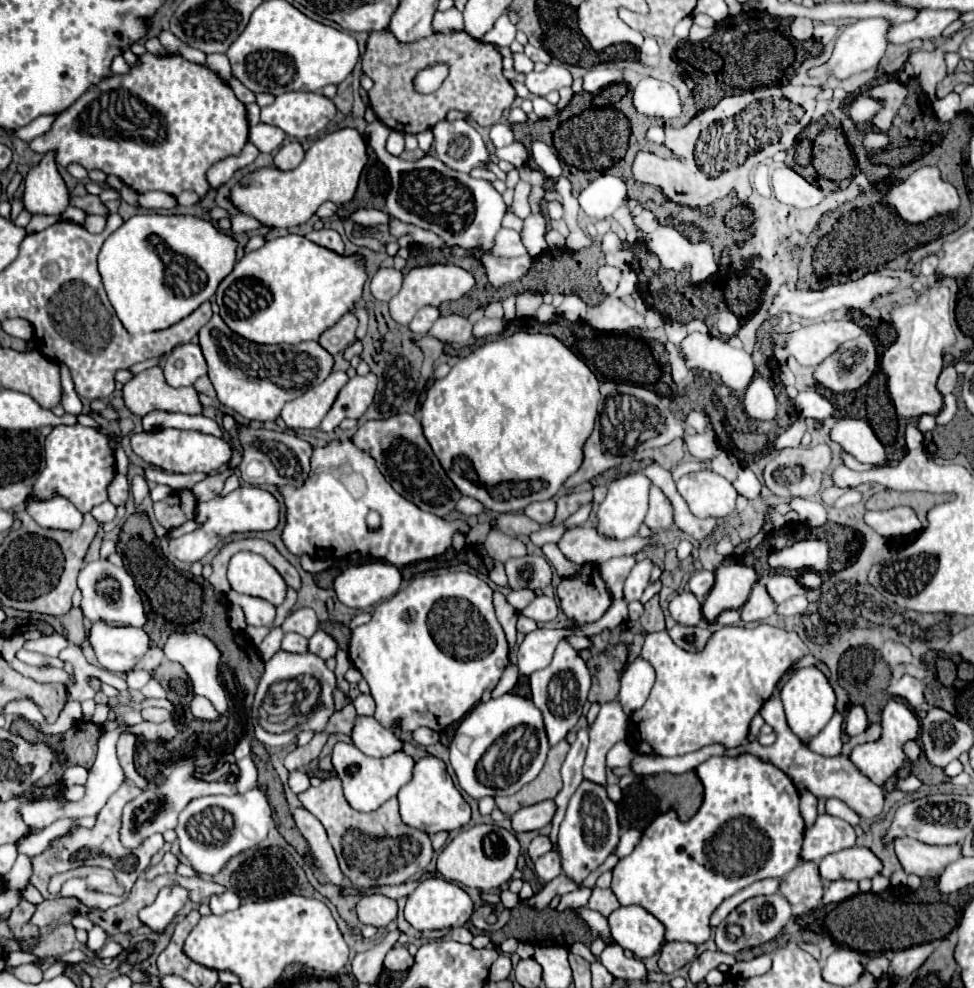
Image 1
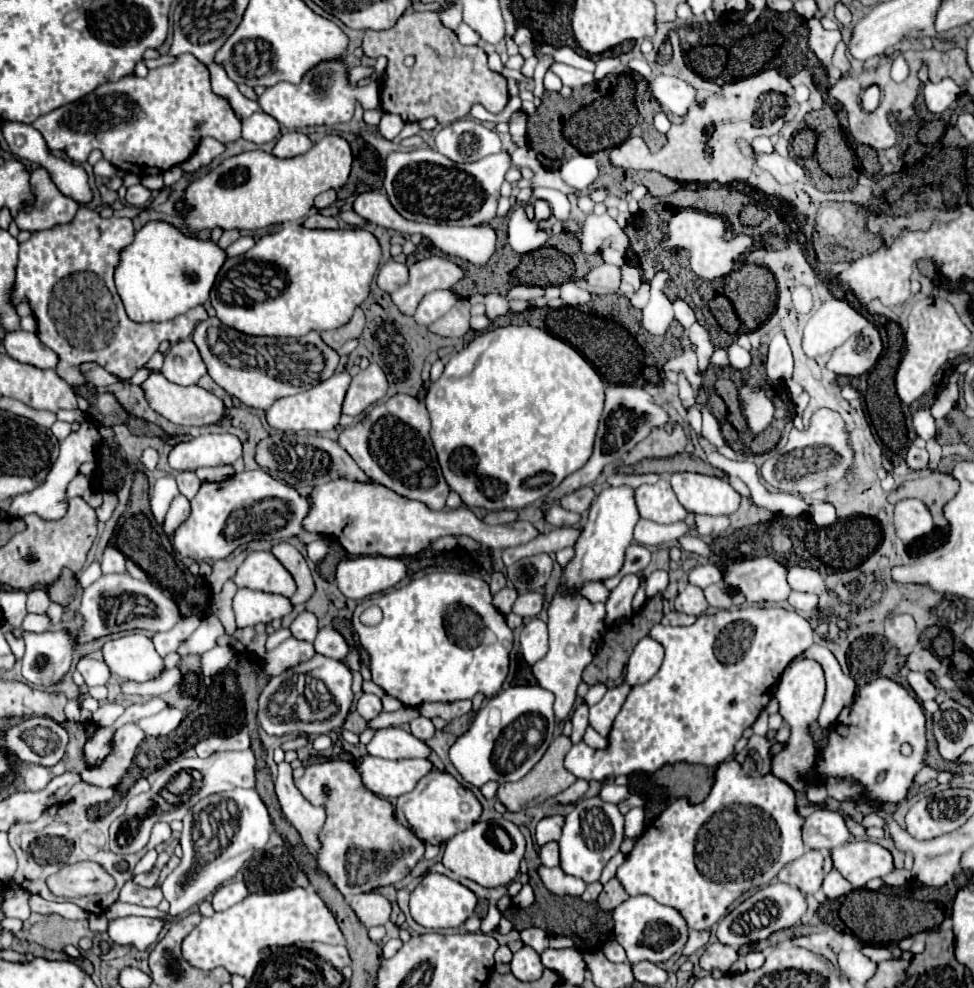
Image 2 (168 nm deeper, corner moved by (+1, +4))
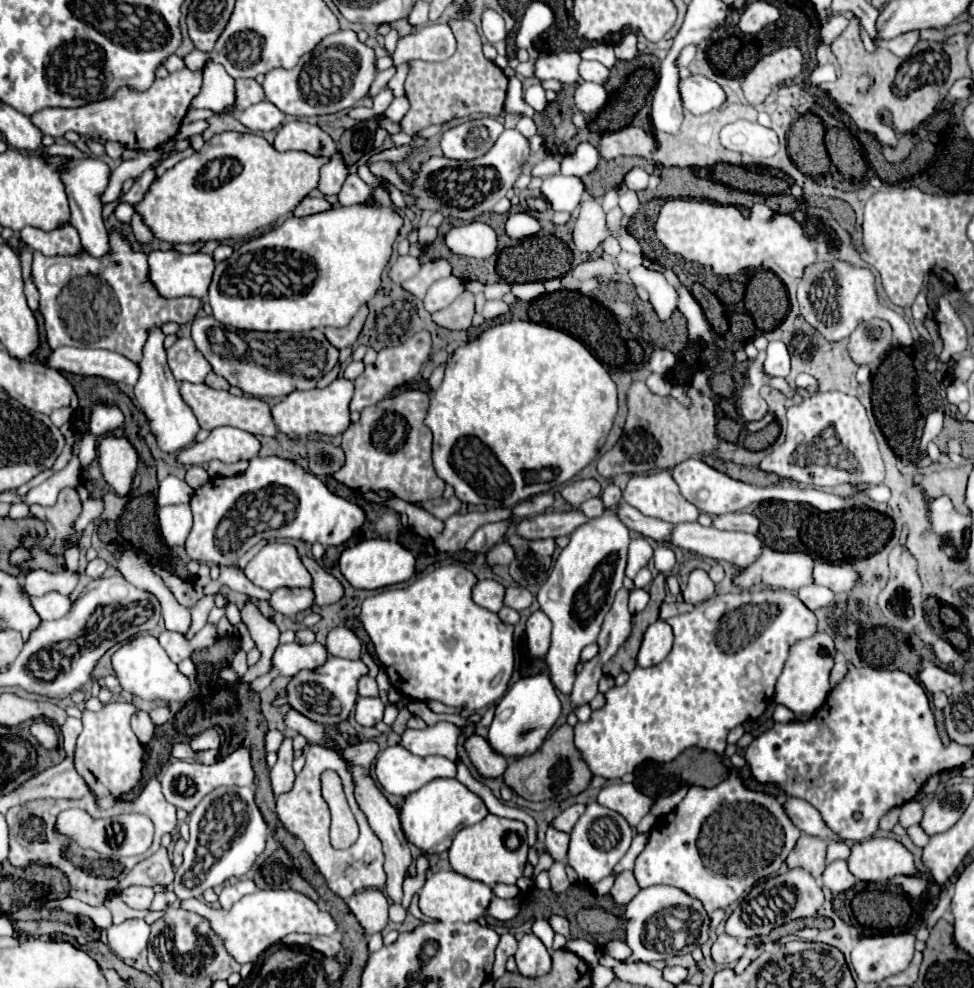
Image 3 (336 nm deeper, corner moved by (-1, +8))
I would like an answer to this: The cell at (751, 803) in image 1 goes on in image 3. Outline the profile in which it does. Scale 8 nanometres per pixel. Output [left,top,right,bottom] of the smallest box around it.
[634,768,802,914]

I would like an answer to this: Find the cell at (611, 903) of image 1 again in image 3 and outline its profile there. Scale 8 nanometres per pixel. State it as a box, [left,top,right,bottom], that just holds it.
[610,870,640,904]

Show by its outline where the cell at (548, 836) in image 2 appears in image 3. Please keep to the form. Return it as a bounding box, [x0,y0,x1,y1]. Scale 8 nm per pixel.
[550,804,586,832]

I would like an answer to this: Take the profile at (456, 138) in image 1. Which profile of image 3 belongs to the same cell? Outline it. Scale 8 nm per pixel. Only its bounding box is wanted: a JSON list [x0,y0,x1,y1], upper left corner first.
[440,116,502,160]

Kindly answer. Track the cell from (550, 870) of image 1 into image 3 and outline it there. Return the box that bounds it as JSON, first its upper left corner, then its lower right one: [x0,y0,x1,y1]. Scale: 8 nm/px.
[546,828,570,860]

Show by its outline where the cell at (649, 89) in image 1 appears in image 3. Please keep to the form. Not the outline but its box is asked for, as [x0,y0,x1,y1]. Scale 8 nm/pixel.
[678,76,726,114]

